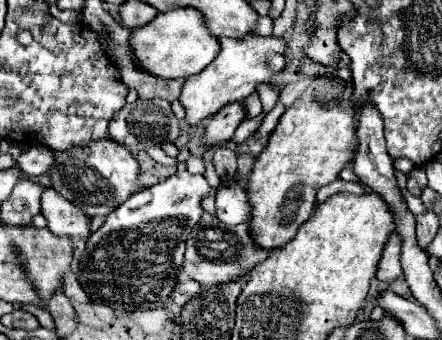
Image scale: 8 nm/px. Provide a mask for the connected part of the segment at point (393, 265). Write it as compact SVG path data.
M392 234L388 238L376 278L382 282L394 282L396 278L400 278L400 234Z

